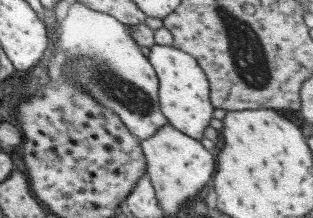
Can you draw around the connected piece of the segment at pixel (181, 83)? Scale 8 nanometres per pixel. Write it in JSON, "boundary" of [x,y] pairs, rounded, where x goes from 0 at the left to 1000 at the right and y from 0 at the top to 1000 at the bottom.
{"boundary":[[[492,197],[476,216],[470,280],[495,321],[505,362],[505,472],[534,569],[591,624],[639,647],[649,633],[645,601],[665,578],[684,505],[671,482],[668,381],[649,321],[604,248],[546,206],[518,211]]]}

